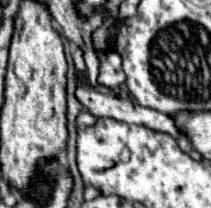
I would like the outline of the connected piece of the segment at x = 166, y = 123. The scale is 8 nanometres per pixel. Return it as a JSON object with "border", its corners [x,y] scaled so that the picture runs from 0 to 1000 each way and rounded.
{"border":[[[360,337],[360,385],[370,385],[370,404],[360,404],[360,471],[398,510],[398,529],[417,529],[436,558],[455,558],[455,567],[550,567],[550,577],[578,577],[578,587],[607,587],[607,596],[664,596],[664,606],[701,606],[701,615],[749,625],[749,635],[787,635],[787,644],[806,644],[806,654],[825,654],[844,673],[844,702],[853,702],[863,731],[891,740],[910,721],[910,692],[891,683],[891,663],[844,644],[834,596],[825,596],[825,577],[796,548],[739,538],[720,519],[682,519],[682,510],[664,510],[664,500],[626,490],[626,481],[588,481],[540,433],[521,433],[502,413],[436,413],[408,385],[408,365],[389,346],[370,346],[370,337]]]}

